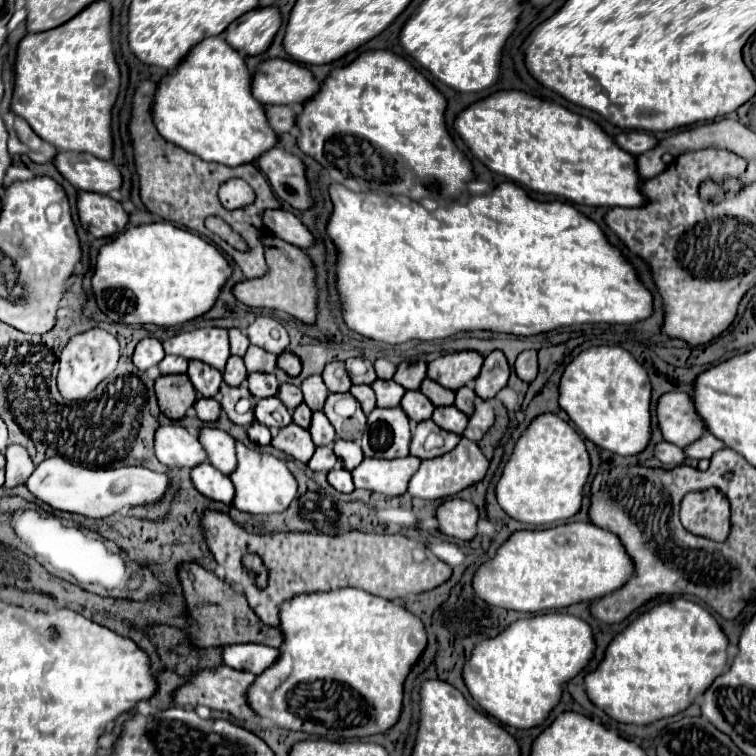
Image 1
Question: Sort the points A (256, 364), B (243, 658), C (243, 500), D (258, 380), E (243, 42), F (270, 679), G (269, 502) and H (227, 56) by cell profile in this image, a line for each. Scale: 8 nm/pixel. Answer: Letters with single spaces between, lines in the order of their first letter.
A
B
C G
D
E
F
H

